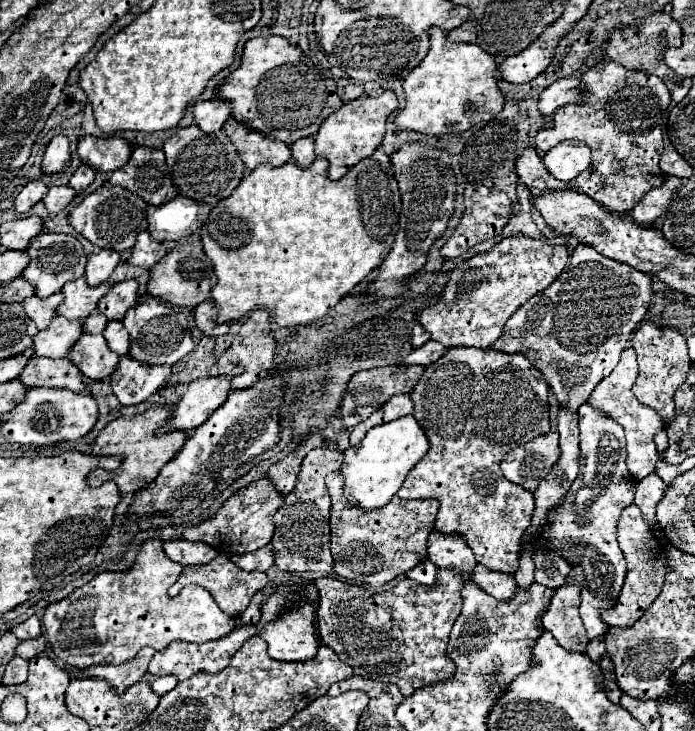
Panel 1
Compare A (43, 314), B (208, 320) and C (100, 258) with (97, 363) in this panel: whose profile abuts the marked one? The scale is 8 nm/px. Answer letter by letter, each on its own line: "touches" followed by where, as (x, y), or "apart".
A: apart
B: apart
C: apart

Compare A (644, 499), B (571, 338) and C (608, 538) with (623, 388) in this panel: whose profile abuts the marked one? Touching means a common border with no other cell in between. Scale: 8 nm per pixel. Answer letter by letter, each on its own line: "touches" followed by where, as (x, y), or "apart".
A: touches (646, 476)
B: touches (608, 374)
C: touches (624, 436)

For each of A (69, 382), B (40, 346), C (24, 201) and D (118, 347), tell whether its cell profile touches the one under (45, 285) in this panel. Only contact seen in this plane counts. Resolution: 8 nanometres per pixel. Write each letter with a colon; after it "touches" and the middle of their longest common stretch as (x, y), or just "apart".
A: apart
B: apart
C: apart
D: apart

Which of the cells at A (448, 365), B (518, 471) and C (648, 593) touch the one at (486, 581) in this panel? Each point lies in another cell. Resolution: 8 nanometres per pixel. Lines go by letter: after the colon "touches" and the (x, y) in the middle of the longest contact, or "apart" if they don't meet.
A: touches (494, 570)
B: apart
C: apart

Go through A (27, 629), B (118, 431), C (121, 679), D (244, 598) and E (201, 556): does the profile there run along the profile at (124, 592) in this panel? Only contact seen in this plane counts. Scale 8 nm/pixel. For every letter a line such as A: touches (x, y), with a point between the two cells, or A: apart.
A: touches (42, 626)
B: apart
C: touches (123, 663)
D: touches (199, 586)
E: touches (169, 557)

